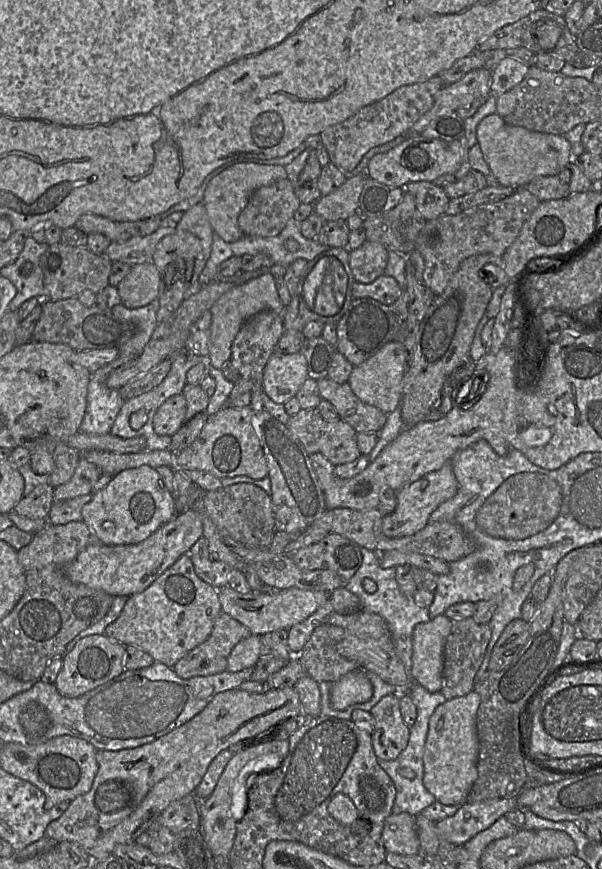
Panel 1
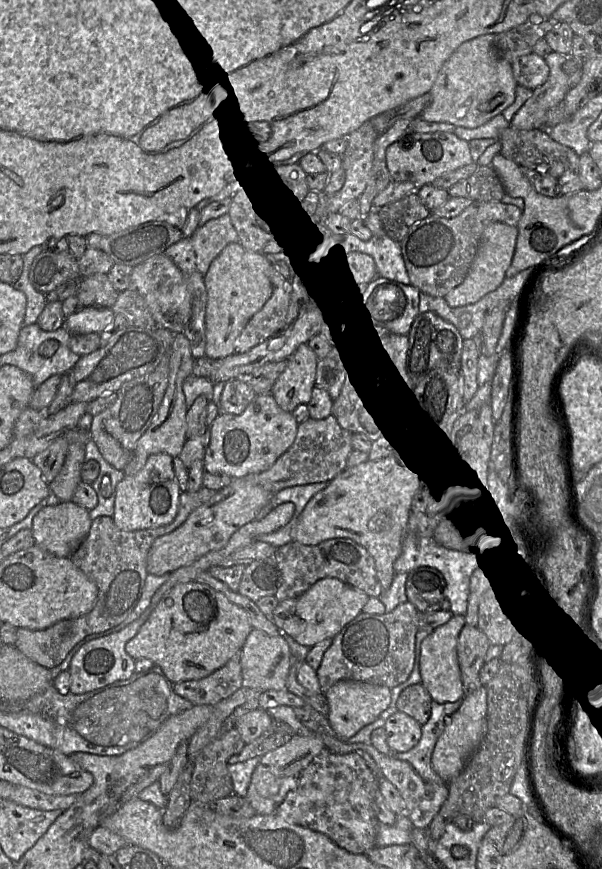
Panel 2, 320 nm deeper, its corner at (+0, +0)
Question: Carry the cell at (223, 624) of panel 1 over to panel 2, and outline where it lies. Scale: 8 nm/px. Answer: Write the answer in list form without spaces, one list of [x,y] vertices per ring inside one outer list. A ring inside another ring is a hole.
[[[240,652],[221,668],[200,679],[174,684],[173,692],[190,701],[193,706],[214,706],[227,699],[242,687]]]

